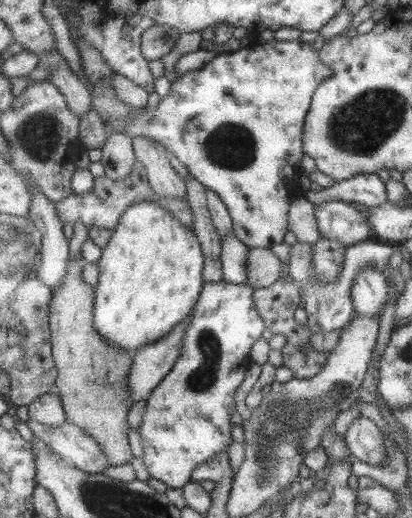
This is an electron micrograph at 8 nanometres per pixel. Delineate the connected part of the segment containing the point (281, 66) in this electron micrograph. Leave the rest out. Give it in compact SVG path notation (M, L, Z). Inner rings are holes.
M66 18L66 21L70 28L70 37L73 38L73 42L75 42L80 56L83 57L83 69L85 69L85 73L87 73L87 77L89 77L89 85L91 85L89 90L92 94L93 108L98 109L106 125L110 126L113 132L124 132L124 134L129 134L133 137L141 136L150 138L153 142L165 146L171 155L186 165L190 175L195 176L207 190L217 192L217 196L221 197L221 200L227 204L234 224L234 233L249 247L271 249L275 244L282 244L283 240L285 240L285 234L290 230L289 213L291 210L291 197L302 193L298 184L300 177L305 174L300 168L300 163L306 156L304 150L304 127L306 118L312 108L312 100L319 85L332 74L331 68L329 68L321 58L320 51L316 52L311 42L305 42L302 38L299 38L295 40L271 39L267 42L254 42L252 48L244 47L240 50L232 49L227 52L219 52L199 70L194 69L187 71L181 78L177 78L171 84L169 94L160 100L159 106L154 111L148 110L147 107L143 109L133 109L120 102L119 96L117 96L117 90L113 88L113 73L115 73L115 70L109 66L109 62L105 60L105 56L101 54L101 50L97 50L97 46L91 46L89 42L81 40L83 36L79 34L79 26L77 26L77 22L73 22L73 18Z

